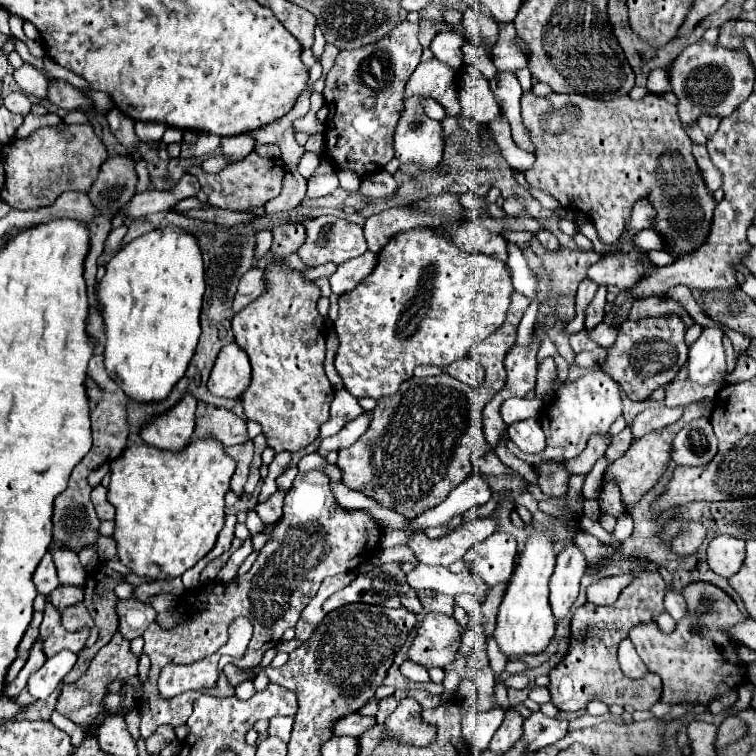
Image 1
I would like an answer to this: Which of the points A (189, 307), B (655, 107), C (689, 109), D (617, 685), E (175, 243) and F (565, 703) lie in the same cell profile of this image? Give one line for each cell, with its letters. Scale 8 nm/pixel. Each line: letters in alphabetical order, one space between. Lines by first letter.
A E
B
C
D F

